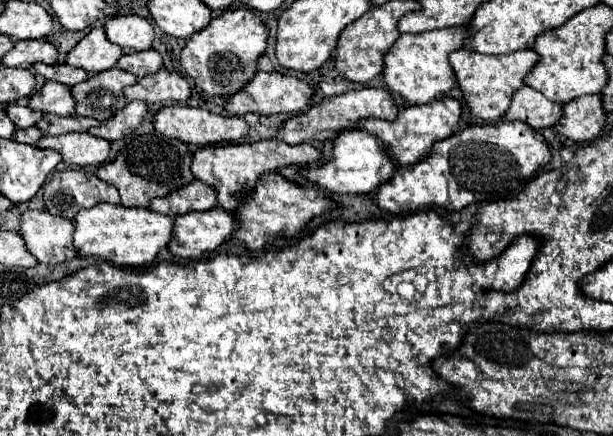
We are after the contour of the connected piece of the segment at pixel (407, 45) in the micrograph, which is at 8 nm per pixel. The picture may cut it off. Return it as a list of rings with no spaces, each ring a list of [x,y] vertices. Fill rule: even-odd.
[[[443,28],[421,34],[401,34],[383,54],[383,80],[391,92],[401,94],[409,104],[427,104],[455,86],[455,74],[447,62],[449,52],[463,46],[467,28]]]

